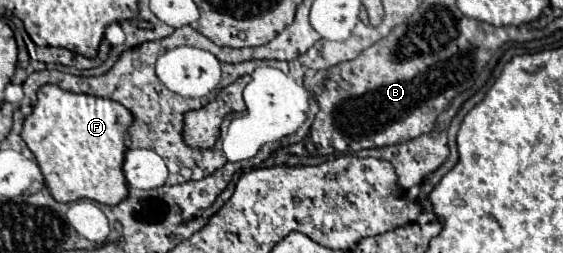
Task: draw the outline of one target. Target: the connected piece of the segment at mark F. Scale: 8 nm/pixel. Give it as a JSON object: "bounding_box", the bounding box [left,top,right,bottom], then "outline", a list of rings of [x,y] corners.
{"bounding_box":[20,84,132,206],"outline":[[[46,84],[38,90],[38,102],[32,114],[26,116],[20,136],[36,156],[44,182],[56,202],[88,198],[114,206],[128,194],[122,162],[130,122],[132,114],[114,100],[74,94],[56,84]]]}

